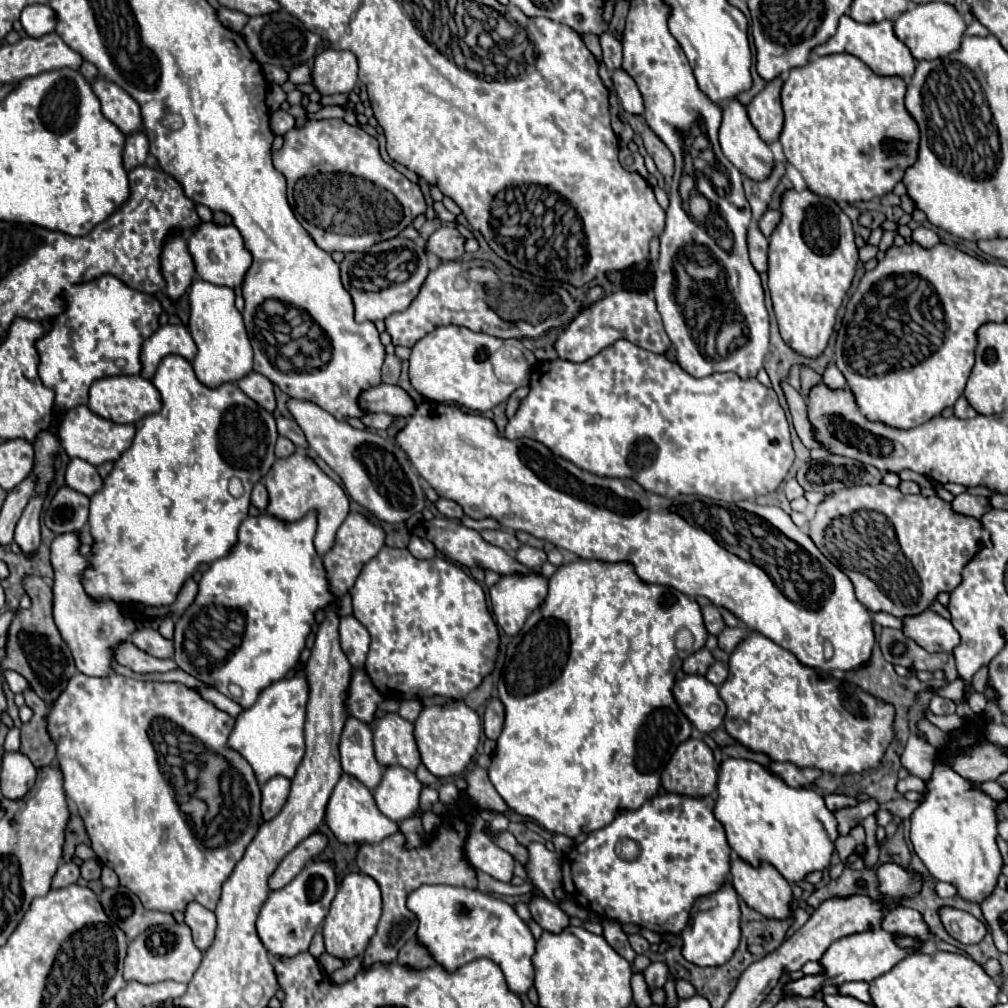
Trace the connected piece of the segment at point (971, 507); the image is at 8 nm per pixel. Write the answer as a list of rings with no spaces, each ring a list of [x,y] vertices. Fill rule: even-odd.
[[[957,494],[951,506],[953,510],[957,510],[957,514],[965,514],[971,518],[981,518],[991,508],[985,496],[973,496],[973,494]]]

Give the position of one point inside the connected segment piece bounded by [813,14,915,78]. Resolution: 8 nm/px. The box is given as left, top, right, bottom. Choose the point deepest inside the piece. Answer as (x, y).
(876, 44)

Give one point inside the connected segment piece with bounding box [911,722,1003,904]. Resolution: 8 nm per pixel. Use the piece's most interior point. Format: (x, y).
(953, 831)

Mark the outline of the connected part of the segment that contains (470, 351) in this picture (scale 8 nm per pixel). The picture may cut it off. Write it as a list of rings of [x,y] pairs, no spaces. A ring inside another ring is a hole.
[[[439,326],[421,338],[409,356],[409,380],[417,392],[435,402],[459,404],[471,412],[485,412],[505,402],[517,384],[501,382],[489,362],[487,352],[509,344],[503,338],[471,332],[465,326]]]

